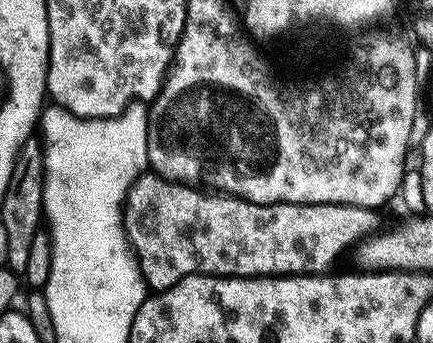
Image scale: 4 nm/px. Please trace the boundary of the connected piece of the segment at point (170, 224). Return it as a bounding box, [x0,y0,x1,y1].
[123,174,374,291]

